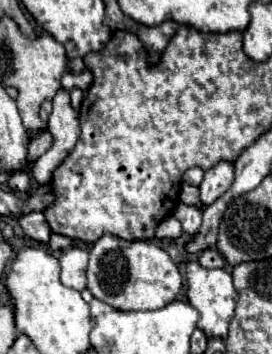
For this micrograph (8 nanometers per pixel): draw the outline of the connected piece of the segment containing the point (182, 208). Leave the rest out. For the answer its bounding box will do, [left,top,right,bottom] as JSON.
[174,203,202,235]

